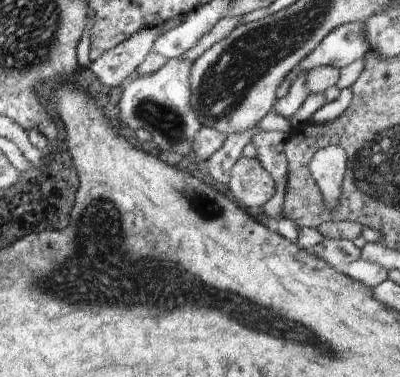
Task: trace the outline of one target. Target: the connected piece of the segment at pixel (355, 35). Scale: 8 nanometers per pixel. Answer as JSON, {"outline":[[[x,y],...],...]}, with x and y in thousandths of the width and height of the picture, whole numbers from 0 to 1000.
{"outline":[[[885,56],[870,64],[855,64],[823,85],[800,117],[750,164],[748,175],[705,212],[705,223],[690,239],[690,260],[710,260],[720,249],[730,218],[780,183],[800,175],[835,175],[835,180],[858,180],[880,164],[908,154],[923,130],[910,95],[910,58]]]}

